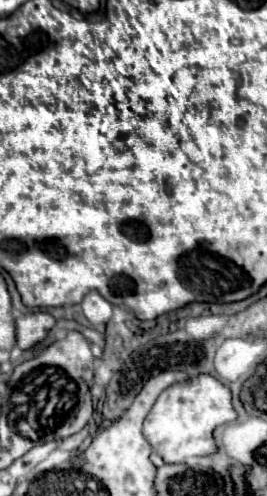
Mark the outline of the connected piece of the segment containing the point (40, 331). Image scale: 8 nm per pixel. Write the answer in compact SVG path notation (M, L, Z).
M38 311L28 313L22 319L16 319L16 333L18 333L18 347L32 349L34 345L42 343L48 337L48 331L54 327L56 319L50 313Z

